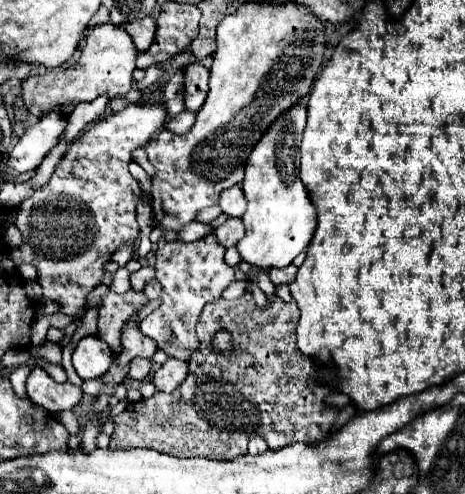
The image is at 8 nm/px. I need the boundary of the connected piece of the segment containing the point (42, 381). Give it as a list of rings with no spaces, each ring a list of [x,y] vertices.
[[[34,367],[26,379],[30,401],[52,413],[68,411],[82,399],[82,389],[72,383],[56,383],[42,367]]]

